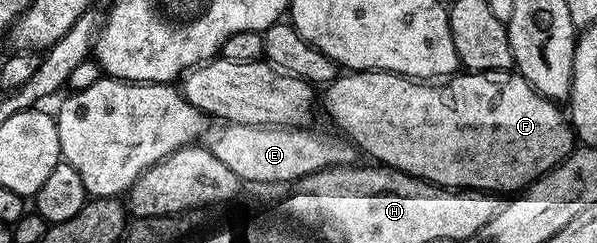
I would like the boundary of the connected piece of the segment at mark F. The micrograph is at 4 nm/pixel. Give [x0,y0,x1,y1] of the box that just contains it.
[323,69,575,191]

